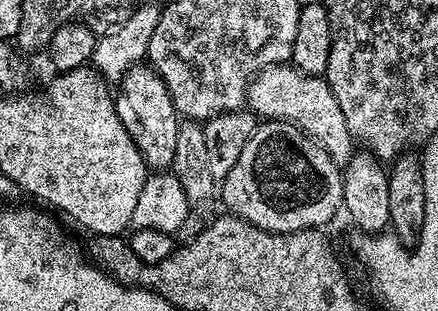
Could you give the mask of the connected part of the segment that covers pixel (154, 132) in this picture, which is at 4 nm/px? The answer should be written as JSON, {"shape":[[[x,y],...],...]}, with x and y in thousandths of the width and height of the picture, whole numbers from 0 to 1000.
{"shape":[[[317,203],[285,228],[269,260],[269,277],[274,277],[274,302],[267,296],[260,322],[272,389],[306,447],[308,466],[345,547],[386,547],[400,508],[411,373],[397,344],[379,267],[345,209]]]}

